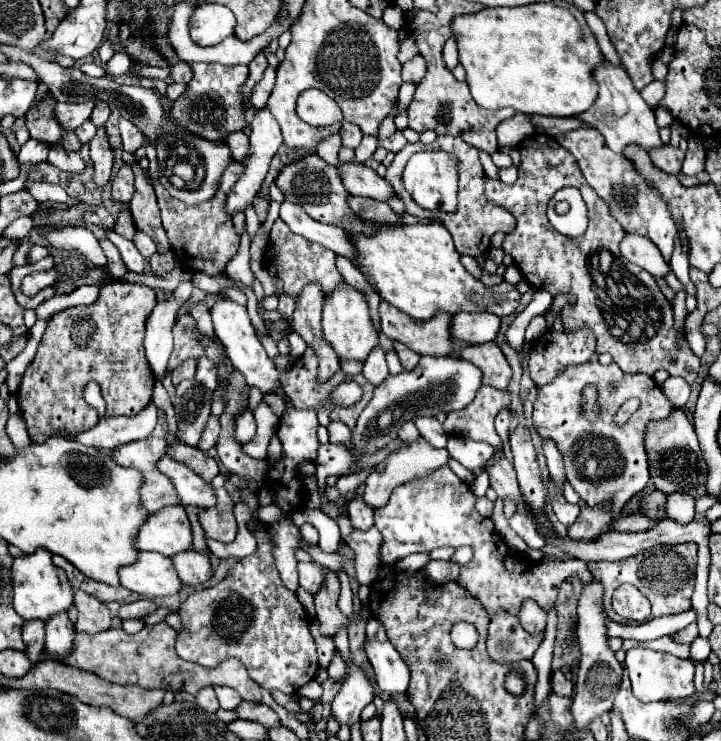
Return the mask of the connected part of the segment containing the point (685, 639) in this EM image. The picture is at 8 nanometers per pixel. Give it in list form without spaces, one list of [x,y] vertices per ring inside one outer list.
[[[690,623],[686,629],[672,635],[672,639],[678,643],[692,643],[696,637],[698,637],[698,625],[696,623]]]

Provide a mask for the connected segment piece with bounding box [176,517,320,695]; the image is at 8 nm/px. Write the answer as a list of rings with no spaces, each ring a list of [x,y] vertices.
[[[252,517],[246,527],[256,537],[258,549],[234,563],[218,585],[192,593],[180,605],[182,629],[178,631],[176,653],[204,667],[216,667],[230,657],[240,659],[248,675],[264,689],[280,689],[292,695],[312,681],[320,669],[310,619],[296,593],[288,591],[280,581],[268,525]]]

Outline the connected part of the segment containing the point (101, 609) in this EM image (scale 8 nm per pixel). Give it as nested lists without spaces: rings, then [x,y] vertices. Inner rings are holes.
[[[84,591],[74,593],[74,605],[78,609],[78,621],[76,621],[76,631],[86,631],[86,633],[98,633],[110,627],[110,611],[104,603],[94,599],[92,595]]]

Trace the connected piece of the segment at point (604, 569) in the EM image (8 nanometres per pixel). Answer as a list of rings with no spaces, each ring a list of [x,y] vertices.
[[[682,543],[676,547],[652,547],[646,551],[640,551],[634,557],[628,557],[624,561],[588,561],[588,569],[592,571],[592,575],[602,583],[604,587],[604,607],[606,613],[618,621],[620,617],[616,615],[616,611],[612,609],[612,593],[616,587],[620,587],[622,583],[632,583],[634,587],[640,589],[640,593],[644,597],[648,597],[648,601],[652,603],[652,617],[660,617],[660,615],[672,615],[672,613],[682,613],[686,609],[690,609],[690,595],[694,589],[694,559],[696,559],[698,547],[696,543]]]

